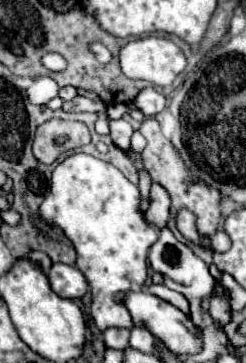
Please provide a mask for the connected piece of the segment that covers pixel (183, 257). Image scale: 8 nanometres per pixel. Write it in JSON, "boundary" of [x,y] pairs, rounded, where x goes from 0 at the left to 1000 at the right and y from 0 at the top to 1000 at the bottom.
{"boundary":[[[671,628],[671,634],[654,634],[646,661],[638,661],[638,667],[614,678],[614,689],[606,689],[606,733],[614,733],[630,749],[663,755],[663,782],[671,782],[679,793],[736,804],[736,810],[768,826],[785,887],[793,887],[809,904],[850,898],[850,865],[817,854],[817,826],[858,815],[858,804],[866,804],[866,793],[874,793],[874,766],[850,755],[841,727],[833,727],[817,711],[801,711],[760,672],[720,667],[720,656]]]}

